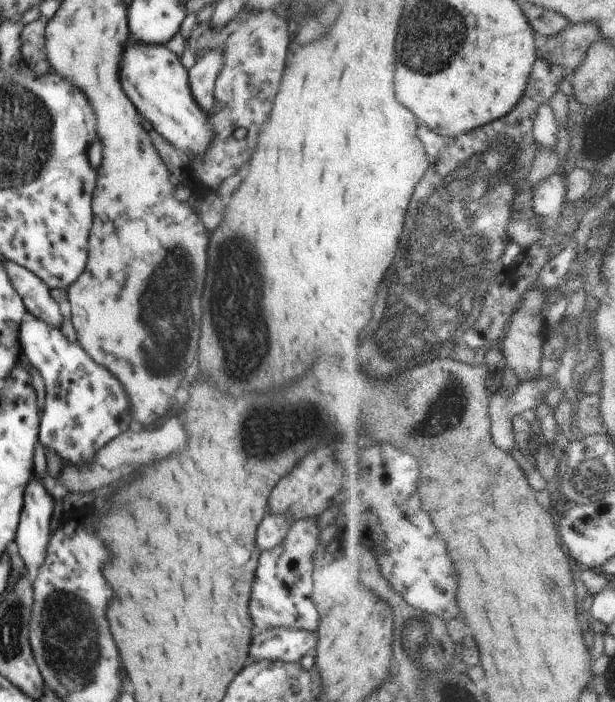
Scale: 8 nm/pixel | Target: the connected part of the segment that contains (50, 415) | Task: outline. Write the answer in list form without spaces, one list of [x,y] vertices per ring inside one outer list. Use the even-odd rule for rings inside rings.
[[[30,316],[20,325],[19,344],[21,353],[40,371],[46,385],[46,406],[40,420],[38,440],[44,450],[58,454],[64,467],[80,466],[86,460],[92,460],[98,448],[108,444],[112,438],[116,438],[130,426],[130,400],[118,378],[114,378],[114,374],[94,362],[77,342],[69,342],[64,334],[61,334],[60,328]]]

